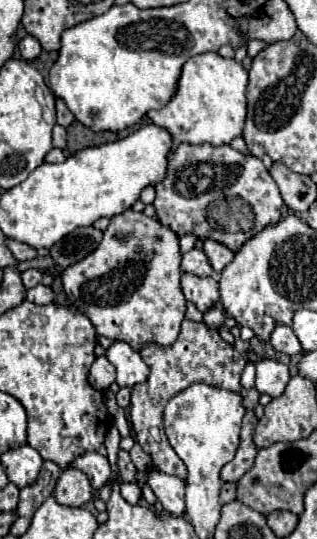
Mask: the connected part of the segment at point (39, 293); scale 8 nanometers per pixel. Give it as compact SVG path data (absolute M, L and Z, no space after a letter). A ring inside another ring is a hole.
M37 284L35 288L27 290L25 294L25 300L29 302L35 302L35 304L51 304L53 302L53 290L49 286L43 286L43 284Z

